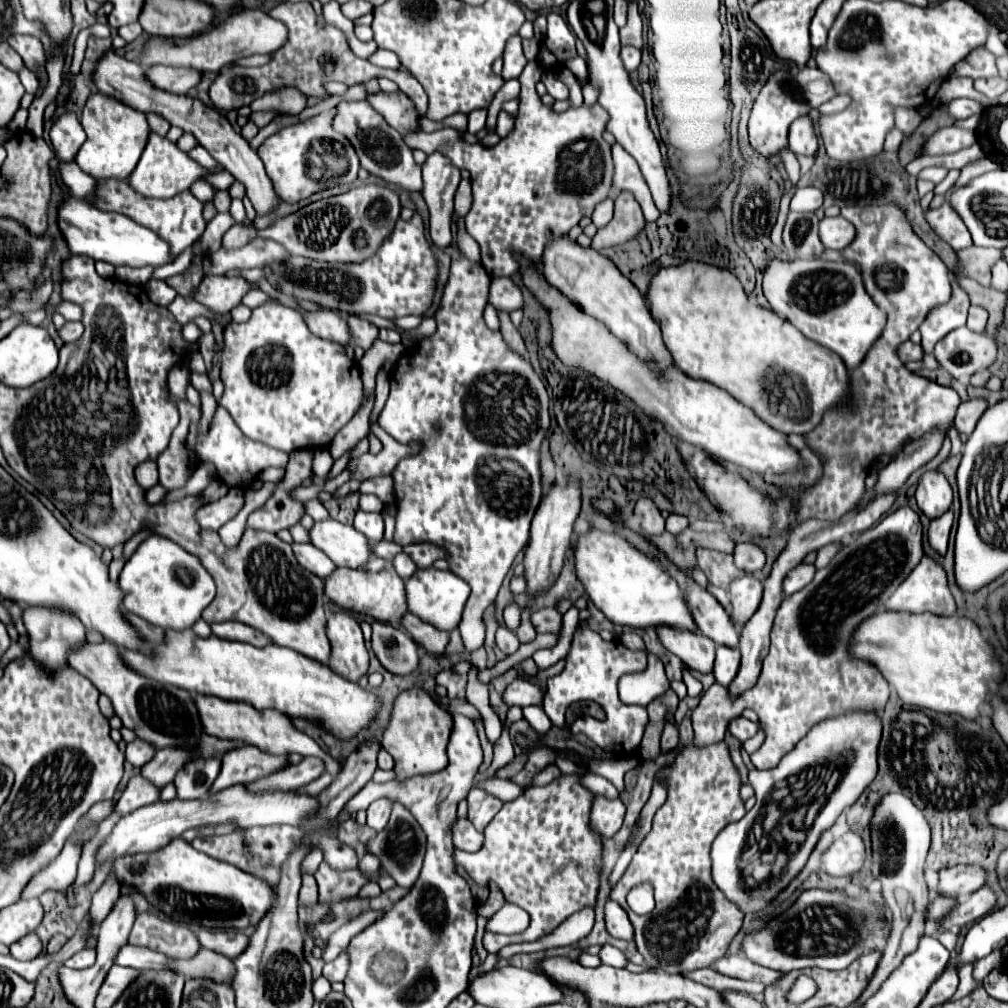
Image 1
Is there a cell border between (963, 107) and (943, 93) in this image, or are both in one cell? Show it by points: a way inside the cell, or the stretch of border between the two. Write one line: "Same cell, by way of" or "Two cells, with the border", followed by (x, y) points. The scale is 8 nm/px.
Two cells, with the border (952, 100), (957, 100), (958, 98), (973, 98), (977, 102), (980, 102), (980, 104), (982, 104), (982, 106), (984, 106), (985, 109)

